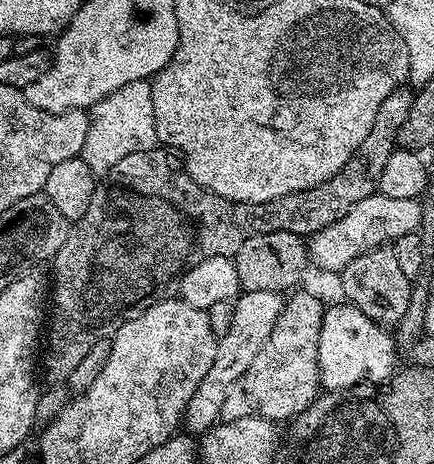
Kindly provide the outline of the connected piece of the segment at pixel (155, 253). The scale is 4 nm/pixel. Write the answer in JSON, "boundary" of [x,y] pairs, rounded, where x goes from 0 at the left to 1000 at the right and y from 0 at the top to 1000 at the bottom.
{"boundary":[[[929,188],[903,196],[903,205],[894,205],[894,213],[885,213],[885,222],[876,222],[876,239],[866,239],[866,265],[857,265],[857,282],[848,282],[848,293],[839,300],[839,308],[829,308],[829,317],[820,317],[811,343],[802,343],[802,351],[793,351],[793,360],[783,360],[783,369],[774,369],[774,377],[765,377],[765,386],[756,386],[717,407],[682,412],[673,420],[654,420],[645,429],[627,429],[618,438],[590,438],[583,442],[581,438],[528,433],[488,412],[479,412],[470,403],[461,403],[433,377],[417,336],[389,319],[357,317],[341,325],[313,325],[304,334],[286,334],[286,343],[276,343],[276,351],[267,351],[267,360],[258,360],[224,392],[217,418],[212,420],[212,438],[203,438],[203,455],[194,455],[189,470],[164,491],[161,502],[152,511],[147,532],[138,532],[138,541],[122,558],[124,631],[120,623],[120,649],[124,640],[124,677],[118,683],[113,677],[111,683],[111,716],[101,726],[104,752],[92,769],[94,793],[97,787],[106,793],[108,823],[115,830],[154,828],[166,800],[175,800],[175,789],[184,784],[184,774],[194,774],[194,765],[203,765],[203,754],[210,752],[212,739],[260,728],[265,713],[276,705],[286,705],[286,696],[295,688],[313,688],[313,679],[332,679],[332,670],[341,670],[341,662],[357,657],[366,644],[394,638],[396,623],[392,623],[392,612],[399,606],[403,612],[422,588],[433,586],[442,575],[452,575],[452,567],[461,567],[470,558],[488,558],[491,554],[537,556],[539,547],[553,541],[553,532],[562,532],[562,524],[571,515],[581,515],[581,506],[599,506],[601,502],[664,498],[666,502],[689,502],[700,515],[712,513],[721,504],[747,498],[747,489],[756,489],[756,481],[774,481],[774,472],[802,463],[802,455],[811,455],[811,446],[820,446],[820,438],[829,438],[829,429],[848,429],[848,420],[871,414],[876,375],[885,371],[885,360],[896,351],[903,325],[919,310],[917,284],[926,278],[931,256],[940,256],[940,239],[954,220],[954,200],[940,194],[942,190]]]}

